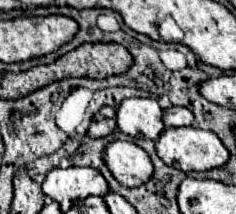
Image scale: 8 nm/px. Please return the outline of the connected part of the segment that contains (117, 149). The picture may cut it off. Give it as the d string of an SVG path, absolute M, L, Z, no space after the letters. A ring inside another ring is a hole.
M113 140L103 148L105 166L121 186L133 188L147 182L153 174L153 164L143 148L127 140Z

